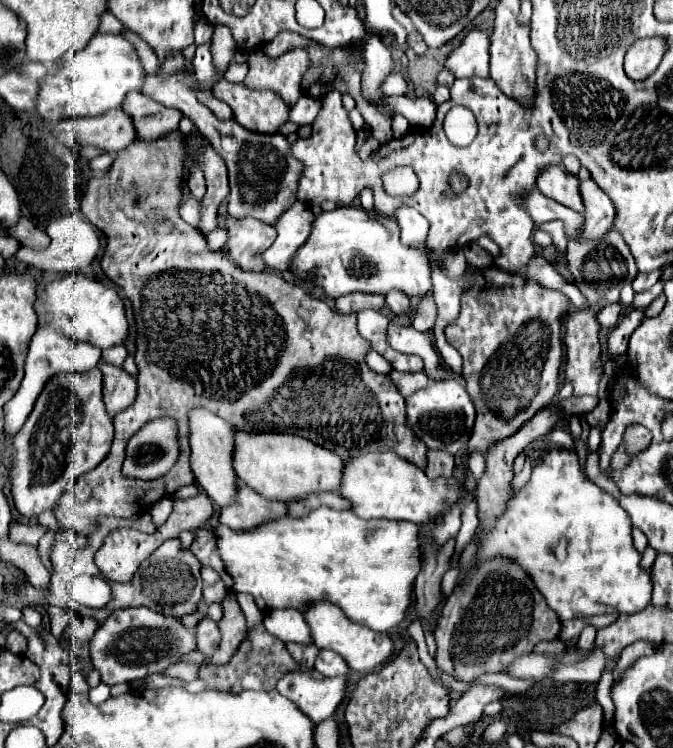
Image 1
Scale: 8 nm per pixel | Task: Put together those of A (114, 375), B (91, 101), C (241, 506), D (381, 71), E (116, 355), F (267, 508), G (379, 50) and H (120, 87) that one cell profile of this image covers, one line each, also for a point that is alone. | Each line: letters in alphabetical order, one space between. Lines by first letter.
A
B H
C F
D G
E

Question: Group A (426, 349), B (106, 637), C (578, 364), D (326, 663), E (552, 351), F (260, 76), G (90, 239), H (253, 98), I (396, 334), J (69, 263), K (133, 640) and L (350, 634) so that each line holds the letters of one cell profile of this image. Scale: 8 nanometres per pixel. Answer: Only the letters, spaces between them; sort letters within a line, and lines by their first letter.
A I
B K
C
D
E
F
G J
H
L

